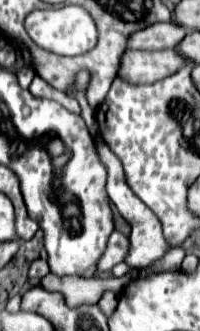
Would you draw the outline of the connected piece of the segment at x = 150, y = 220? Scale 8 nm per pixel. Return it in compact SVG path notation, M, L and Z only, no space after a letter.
M97 139L97 153L99 159L103 161L105 169L107 169L107 195L111 199L113 205L117 205L117 211L121 213L123 219L129 219L131 223L131 235L129 235L129 253L125 255L125 263L131 269L145 269L149 267L153 261L161 259L163 253L169 249L169 245L163 239L161 233L161 225L159 219L151 213L151 209L147 209L147 205L143 205L143 201L139 197L135 197L135 193L129 189L127 181L125 181L125 173L121 167L121 161L111 153L111 149L107 145L103 145L101 139Z

